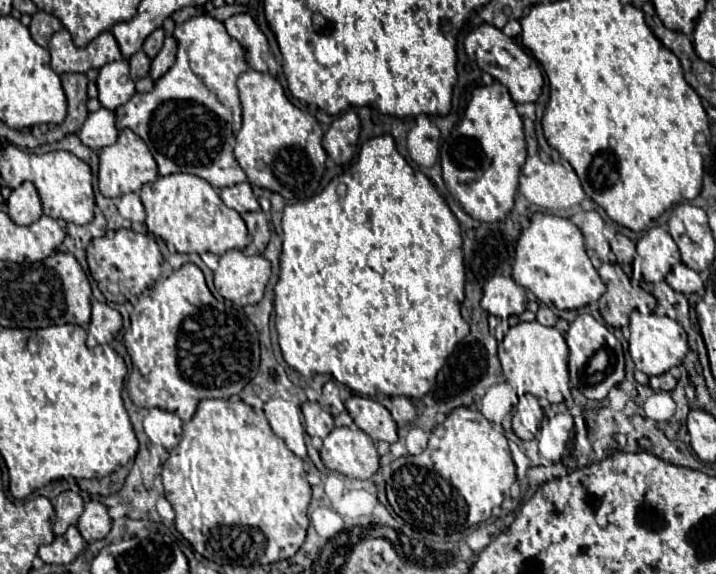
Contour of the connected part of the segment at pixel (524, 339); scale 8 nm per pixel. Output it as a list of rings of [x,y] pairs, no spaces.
[[[537,321],[517,323],[507,331],[505,339],[499,343],[499,359],[507,383],[511,383],[517,389],[523,389],[525,393],[537,399],[547,399],[549,403],[563,401],[561,389],[563,385],[569,383],[567,357],[569,357],[569,347],[563,335],[555,327],[543,327]]]

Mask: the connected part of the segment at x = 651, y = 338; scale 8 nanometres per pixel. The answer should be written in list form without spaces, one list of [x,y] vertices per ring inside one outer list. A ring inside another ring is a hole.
[[[633,311],[631,313],[631,337],[629,337],[629,353],[635,363],[635,367],[639,371],[643,371],[645,375],[661,375],[661,373],[667,373],[671,367],[679,365],[689,347],[687,347],[687,335],[683,331],[683,327],[669,319],[667,315],[665,317],[659,317],[655,313],[649,313],[649,315],[641,315],[639,311]]]

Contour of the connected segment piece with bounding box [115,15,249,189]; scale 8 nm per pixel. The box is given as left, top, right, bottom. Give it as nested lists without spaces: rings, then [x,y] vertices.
[[[203,15],[191,17],[185,23],[177,23],[173,31],[175,39],[179,41],[175,65],[155,81],[153,91],[149,93],[135,93],[127,103],[115,109],[117,113],[117,127],[135,131],[151,149],[157,165],[159,175],[171,173],[193,173],[205,181],[209,181],[215,189],[223,189],[241,181],[247,181],[245,171],[237,163],[233,155],[233,111],[241,111],[239,93],[237,93],[237,77],[249,69],[245,59],[245,49],[239,41],[229,37],[223,23]]]

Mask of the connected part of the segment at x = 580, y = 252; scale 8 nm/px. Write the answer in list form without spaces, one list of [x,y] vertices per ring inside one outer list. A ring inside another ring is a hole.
[[[535,213],[531,225],[523,229],[515,249],[513,279],[553,309],[581,309],[597,301],[607,289],[585,253],[579,227],[549,213]]]

